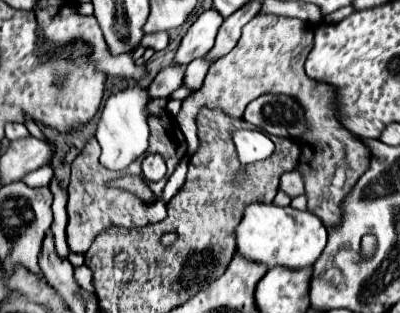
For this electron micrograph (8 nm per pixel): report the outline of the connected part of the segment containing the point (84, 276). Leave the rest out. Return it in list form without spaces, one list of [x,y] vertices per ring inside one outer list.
[[[81,265],[81,267],[75,267],[75,277],[79,279],[79,283],[81,283],[81,287],[87,291],[87,293],[91,293],[91,295],[95,295],[95,285],[93,285],[93,271],[87,267],[87,265]]]

